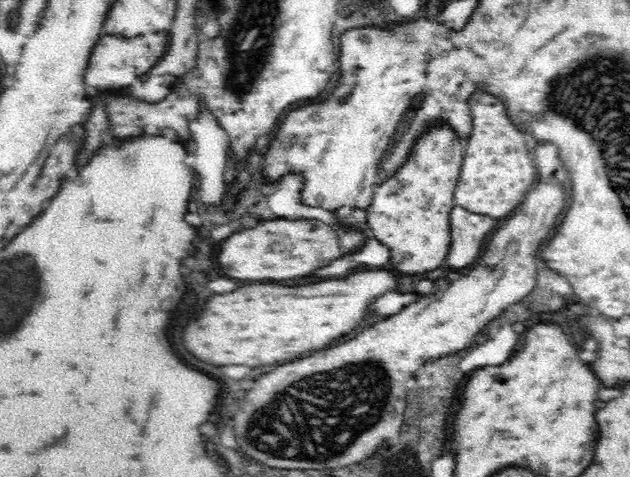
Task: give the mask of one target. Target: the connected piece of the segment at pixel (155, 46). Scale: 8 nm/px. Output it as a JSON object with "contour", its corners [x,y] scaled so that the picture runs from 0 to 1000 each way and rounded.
{"contour":[[[267,65],[235,67],[229,73],[200,78],[187,71],[165,71],[143,111],[133,168],[137,176],[149,180],[160,195],[195,193],[211,174],[217,159],[232,155],[244,136],[260,119],[268,92]]]}

